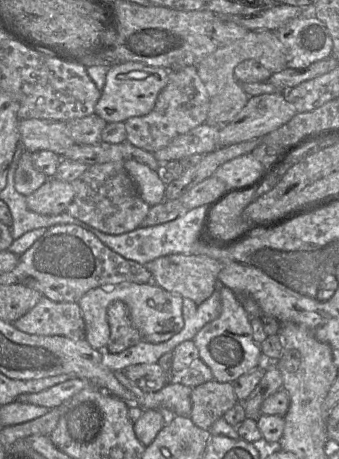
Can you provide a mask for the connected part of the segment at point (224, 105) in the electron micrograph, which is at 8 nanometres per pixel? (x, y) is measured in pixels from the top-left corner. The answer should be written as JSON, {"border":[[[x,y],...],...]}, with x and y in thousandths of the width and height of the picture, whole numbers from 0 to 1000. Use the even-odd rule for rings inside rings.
{"border":[[[735,68],[714,85],[640,107],[581,142],[581,157],[617,205],[617,242],[608,268],[655,277],[681,266],[723,233],[735,209],[693,170],[690,150],[714,133],[746,129],[808,157],[847,148],[847,109],[811,68]]]}

